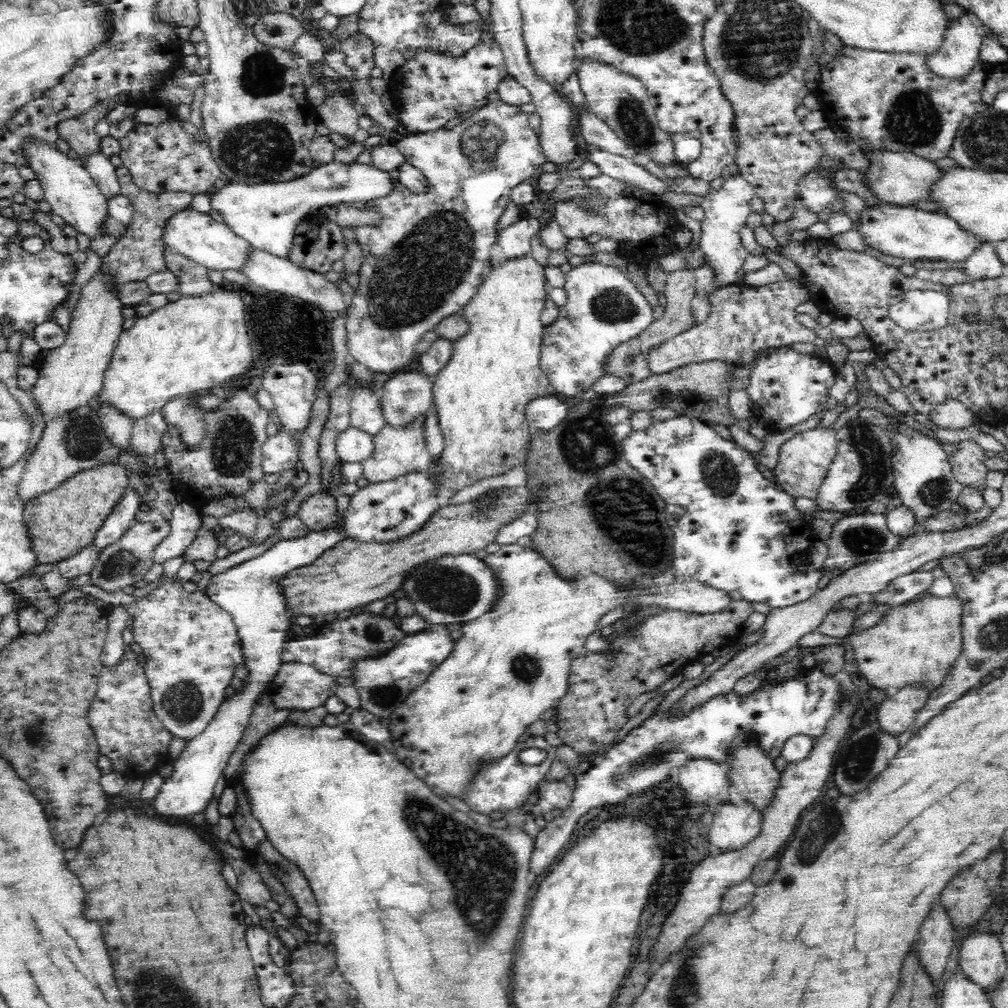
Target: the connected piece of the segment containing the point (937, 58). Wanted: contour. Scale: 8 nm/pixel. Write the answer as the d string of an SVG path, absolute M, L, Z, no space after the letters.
M973 12L950 18L938 50L927 57L930 70L942 78L964 78L980 59L980 46L986 33L981 18Z

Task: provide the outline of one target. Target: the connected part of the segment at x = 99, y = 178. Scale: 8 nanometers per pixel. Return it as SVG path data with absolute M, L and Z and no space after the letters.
M102 152L86 154L82 158L82 166L89 172L90 177L100 189L100 193L108 200L121 194L121 185L116 168Z

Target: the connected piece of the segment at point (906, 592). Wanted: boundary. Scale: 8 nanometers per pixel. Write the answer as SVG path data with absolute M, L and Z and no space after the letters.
M914 571L892 579L886 588L876 592L874 604L889 604L897 607L908 603L916 594L932 588L934 585L932 571Z

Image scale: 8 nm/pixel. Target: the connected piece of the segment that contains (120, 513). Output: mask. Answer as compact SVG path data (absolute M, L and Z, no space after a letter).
M126 488L126 494L116 502L114 510L108 514L91 542L98 552L116 542L118 538L122 538L124 532L134 526L136 522L134 515L140 505L141 502L136 496L136 491L133 488Z

